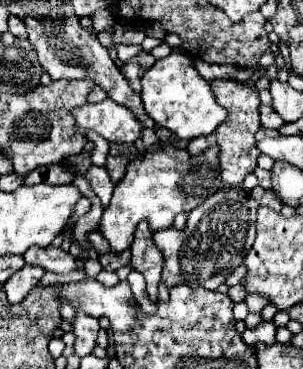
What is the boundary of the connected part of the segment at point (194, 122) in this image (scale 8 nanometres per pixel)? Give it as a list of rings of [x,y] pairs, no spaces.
[[[174,49],[168,57],[158,59],[144,73],[140,97],[148,117],[152,117],[156,125],[170,129],[180,139],[190,141],[194,137],[210,135],[226,119],[226,109],[222,109],[216,103],[208,81],[198,75],[198,71],[192,65],[192,59],[180,49]]]

